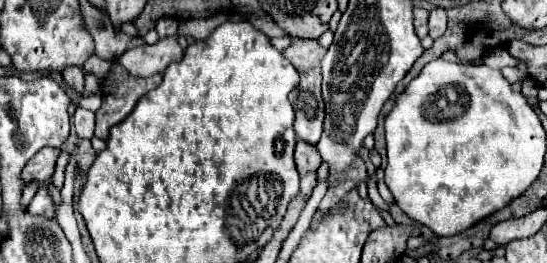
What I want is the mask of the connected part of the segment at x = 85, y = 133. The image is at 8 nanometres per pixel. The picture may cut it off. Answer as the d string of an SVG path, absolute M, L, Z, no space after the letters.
M77 107L75 115L73 115L73 125L81 139L91 139L94 136L95 113L89 109Z

